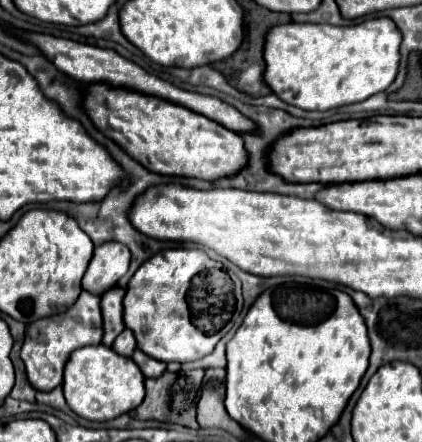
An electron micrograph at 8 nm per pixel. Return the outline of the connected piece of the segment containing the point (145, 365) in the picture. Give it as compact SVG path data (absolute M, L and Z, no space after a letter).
M135 351L133 353L133 361L141 367L141 371L145 373L145 377L159 377L165 373L165 363L163 361L157 361L157 359L151 359L149 355L145 355L143 351Z

